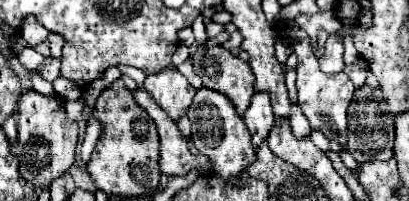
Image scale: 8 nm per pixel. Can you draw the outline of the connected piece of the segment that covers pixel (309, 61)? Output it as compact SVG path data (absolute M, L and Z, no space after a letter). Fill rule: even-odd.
M297 33L297 39L293 41L293 49L297 53L297 91L299 91L299 107L303 115L307 117L313 131L321 131L329 141L341 141L347 143L347 107L353 99L355 85L351 79L341 75L325 75L319 69L319 61L311 51L311 39L307 33Z

